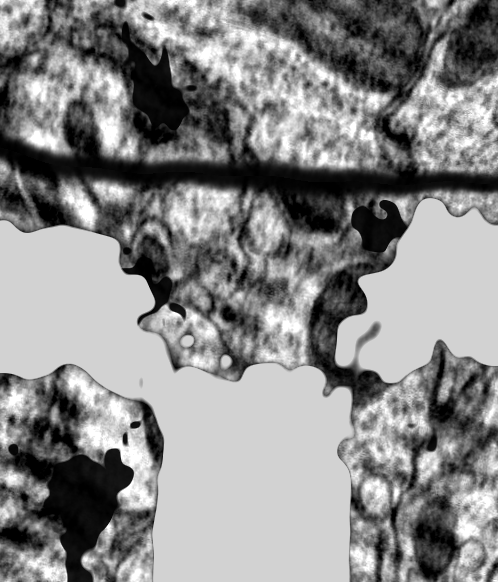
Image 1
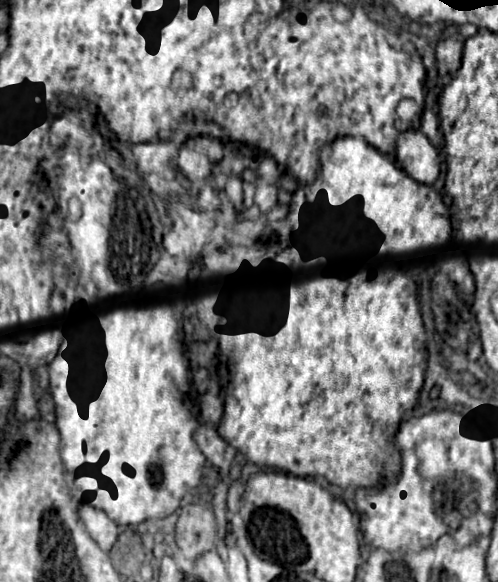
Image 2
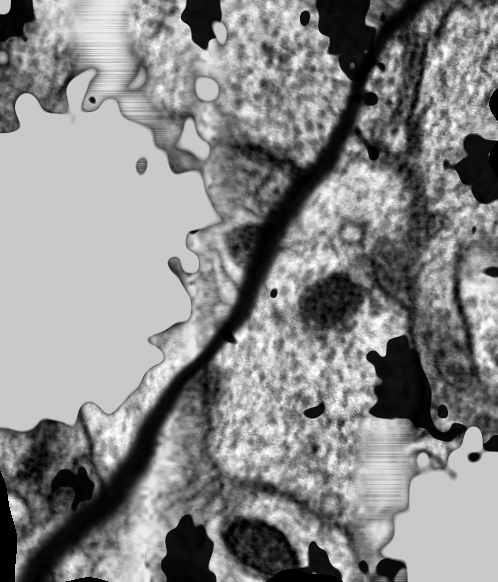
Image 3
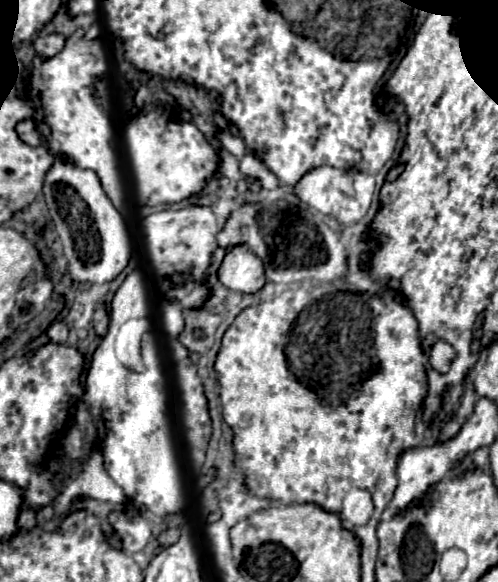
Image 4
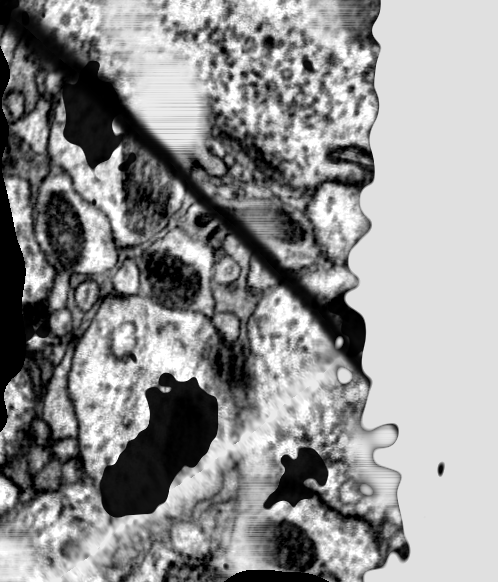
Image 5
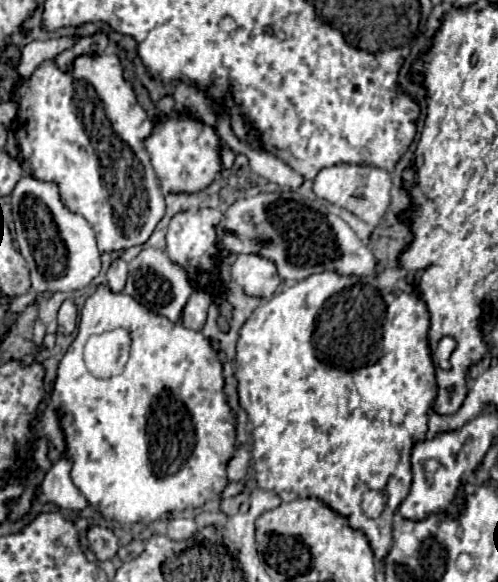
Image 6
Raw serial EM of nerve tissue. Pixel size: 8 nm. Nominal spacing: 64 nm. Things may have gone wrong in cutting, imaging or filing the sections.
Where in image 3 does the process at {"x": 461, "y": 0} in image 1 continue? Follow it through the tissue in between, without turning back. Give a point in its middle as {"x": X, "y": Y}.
{"x": 427, "y": 18}

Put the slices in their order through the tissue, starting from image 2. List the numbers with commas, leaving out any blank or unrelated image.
2, 3, 5, 6, 4, 1

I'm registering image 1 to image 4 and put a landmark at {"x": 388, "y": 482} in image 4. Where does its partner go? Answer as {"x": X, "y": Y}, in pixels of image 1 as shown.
{"x": 404, "y": 471}

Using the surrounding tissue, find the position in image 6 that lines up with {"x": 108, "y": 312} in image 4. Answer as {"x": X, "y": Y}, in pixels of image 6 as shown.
{"x": 75, "y": 320}

